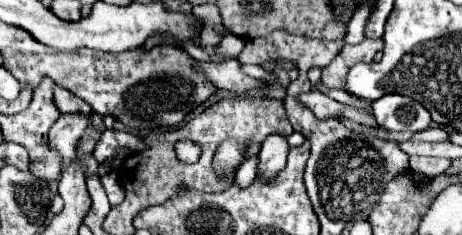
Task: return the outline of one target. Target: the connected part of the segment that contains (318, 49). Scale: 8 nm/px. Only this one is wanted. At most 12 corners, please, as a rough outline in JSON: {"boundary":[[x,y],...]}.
{"boundary":[[285,31],[245,43],[239,63],[293,61],[299,77],[287,87],[297,97],[313,86],[313,65],[329,65],[343,39],[307,39]]}

